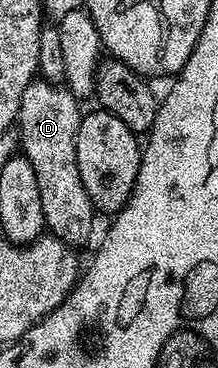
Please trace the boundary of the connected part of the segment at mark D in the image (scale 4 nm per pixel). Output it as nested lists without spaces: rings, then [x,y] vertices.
[[[42,79],[33,80],[29,87],[25,87],[17,118],[17,141],[22,156],[33,163],[33,175],[37,175],[44,226],[50,236],[61,239],[66,245],[79,247],[95,225],[97,210],[85,191],[85,183],[81,183],[81,171],[77,171],[75,136],[79,130],[81,108],[74,95],[63,87]]]

